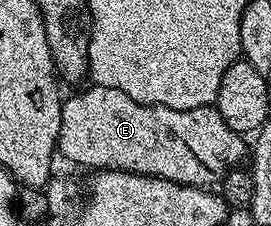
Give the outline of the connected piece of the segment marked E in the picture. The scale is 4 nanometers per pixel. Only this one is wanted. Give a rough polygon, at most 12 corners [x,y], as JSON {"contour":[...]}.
{"contour":[[90,84],[60,156],[209,187],[247,157],[213,105],[140,105]]}

